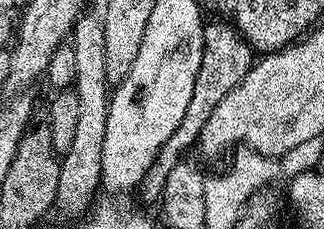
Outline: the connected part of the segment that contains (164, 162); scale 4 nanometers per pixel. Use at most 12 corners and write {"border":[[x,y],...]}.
{"border":[[204,22],[201,69],[173,137],[137,184],[153,204],[245,77],[253,48],[230,22]]}

